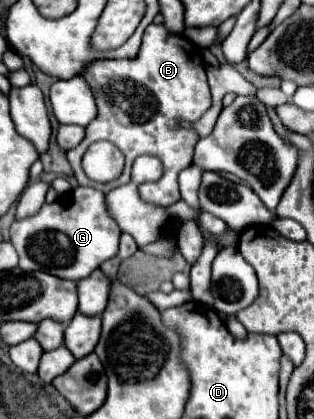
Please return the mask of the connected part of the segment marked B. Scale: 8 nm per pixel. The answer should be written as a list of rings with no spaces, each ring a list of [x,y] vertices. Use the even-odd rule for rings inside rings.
[[[149,24],[143,34],[143,44],[137,58],[131,60],[97,60],[87,64],[81,78],[89,84],[95,104],[97,118],[85,128],[85,138],[79,146],[67,150],[67,160],[75,172],[79,186],[91,186],[101,192],[109,192],[131,180],[131,164],[137,156],[149,154],[163,162],[163,176],[157,182],[139,184],[141,200],[149,200],[155,206],[171,206],[179,200],[177,174],[191,166],[193,148],[197,144],[197,134],[179,126],[181,120],[195,122],[211,106],[211,92],[205,74],[203,52],[179,34],[171,34],[165,24]],[[97,140],[113,142],[125,154],[125,170],[121,178],[99,184],[85,176],[81,170],[81,156]],[[139,150],[139,154],[137,154]]]

